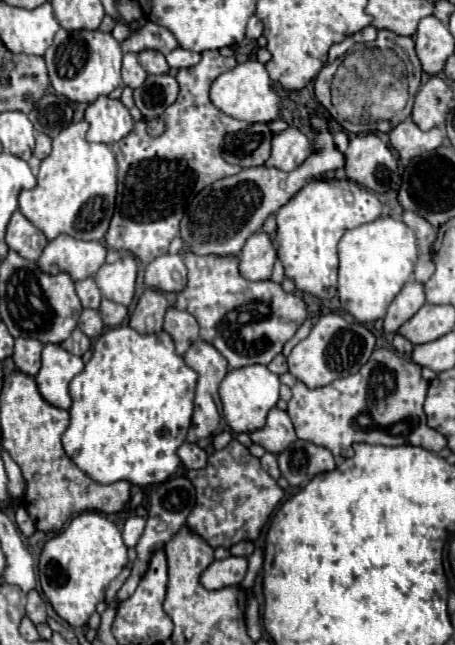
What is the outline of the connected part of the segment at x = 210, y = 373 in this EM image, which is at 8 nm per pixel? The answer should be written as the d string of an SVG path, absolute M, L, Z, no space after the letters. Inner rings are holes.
M196 341L196 345L192 345L186 355L184 361L198 373L198 385L196 385L196 399L194 399L194 417L192 417L192 427L188 433L188 441L204 441L210 439L214 435L214 431L218 429L220 423L220 413L218 413L218 385L222 383L222 379L228 373L228 361L222 357L222 353L208 345L206 341Z

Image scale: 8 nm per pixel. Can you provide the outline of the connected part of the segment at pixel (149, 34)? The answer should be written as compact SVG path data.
M148 21L138 33L132 33L132 37L128 37L124 43L122 43L122 51L132 51L132 53L138 53L142 49L156 49L164 55L168 55L172 49L178 47L178 41L176 37L164 29L162 25L156 25L152 21Z

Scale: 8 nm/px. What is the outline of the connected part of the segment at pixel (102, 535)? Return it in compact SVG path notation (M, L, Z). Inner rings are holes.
M88 511L70 521L66 529L46 541L40 555L40 585L54 611L72 627L84 627L104 597L110 581L128 563L120 529L104 515Z

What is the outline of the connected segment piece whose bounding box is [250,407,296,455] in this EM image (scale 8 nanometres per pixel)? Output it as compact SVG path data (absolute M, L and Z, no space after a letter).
M274 407L268 413L266 425L258 431L250 433L252 441L262 445L266 451L270 453L282 453L290 443L296 441L296 433L294 433L294 425L288 417L286 411L280 411L278 407Z

